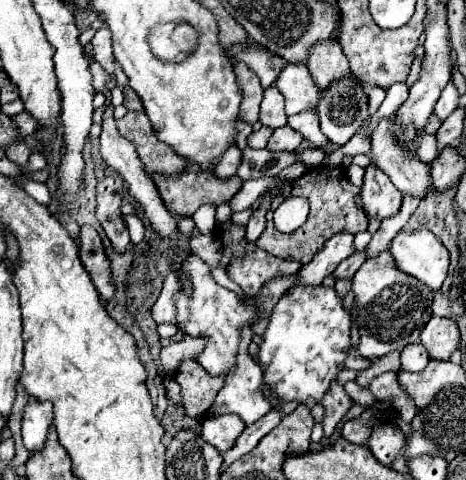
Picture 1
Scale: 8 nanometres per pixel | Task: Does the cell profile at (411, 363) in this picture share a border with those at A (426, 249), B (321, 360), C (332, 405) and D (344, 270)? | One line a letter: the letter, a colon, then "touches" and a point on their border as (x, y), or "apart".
A: apart
B: apart
C: apart
D: apart

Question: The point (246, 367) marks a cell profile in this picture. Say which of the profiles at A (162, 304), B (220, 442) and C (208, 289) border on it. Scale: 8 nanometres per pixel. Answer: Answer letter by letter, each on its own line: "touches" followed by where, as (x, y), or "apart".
A: apart
B: touches (229, 413)
C: touches (237, 350)

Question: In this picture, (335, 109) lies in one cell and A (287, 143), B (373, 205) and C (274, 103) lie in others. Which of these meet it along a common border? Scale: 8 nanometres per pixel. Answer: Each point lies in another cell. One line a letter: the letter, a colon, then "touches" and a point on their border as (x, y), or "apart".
A: apart
B: apart
C: apart

